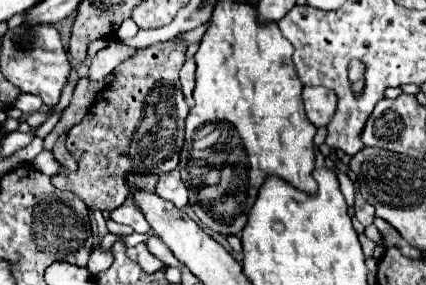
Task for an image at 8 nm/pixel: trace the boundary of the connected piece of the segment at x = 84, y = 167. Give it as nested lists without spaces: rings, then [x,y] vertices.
[[[160,42],[138,50],[136,56],[116,66],[116,78],[96,94],[96,102],[90,106],[88,114],[68,132],[66,148],[76,158],[78,170],[70,174],[66,166],[60,166],[58,174],[52,178],[56,188],[74,192],[86,202],[90,210],[114,210],[126,200],[124,178],[128,172],[136,172],[136,162],[144,162],[140,172],[154,174],[172,172],[178,166],[180,150],[184,144],[184,120],[188,116],[188,106],[178,80],[178,72],[186,60],[184,52],[186,48],[182,44],[172,46],[170,42]]]

